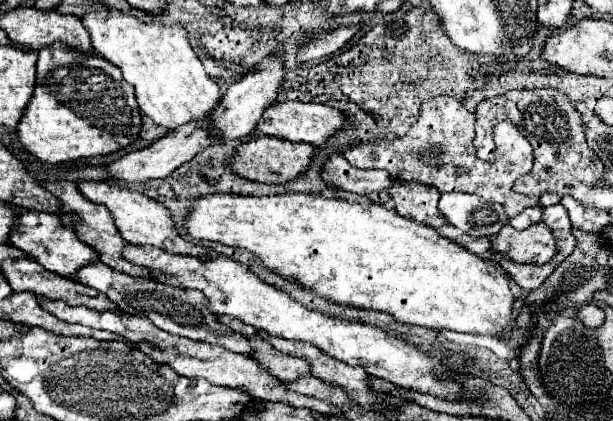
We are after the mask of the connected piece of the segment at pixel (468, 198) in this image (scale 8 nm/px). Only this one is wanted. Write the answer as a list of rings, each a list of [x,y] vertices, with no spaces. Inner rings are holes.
[[[442,193],[438,211],[450,225],[470,237],[496,235],[508,223],[500,203],[482,201],[470,193]]]

